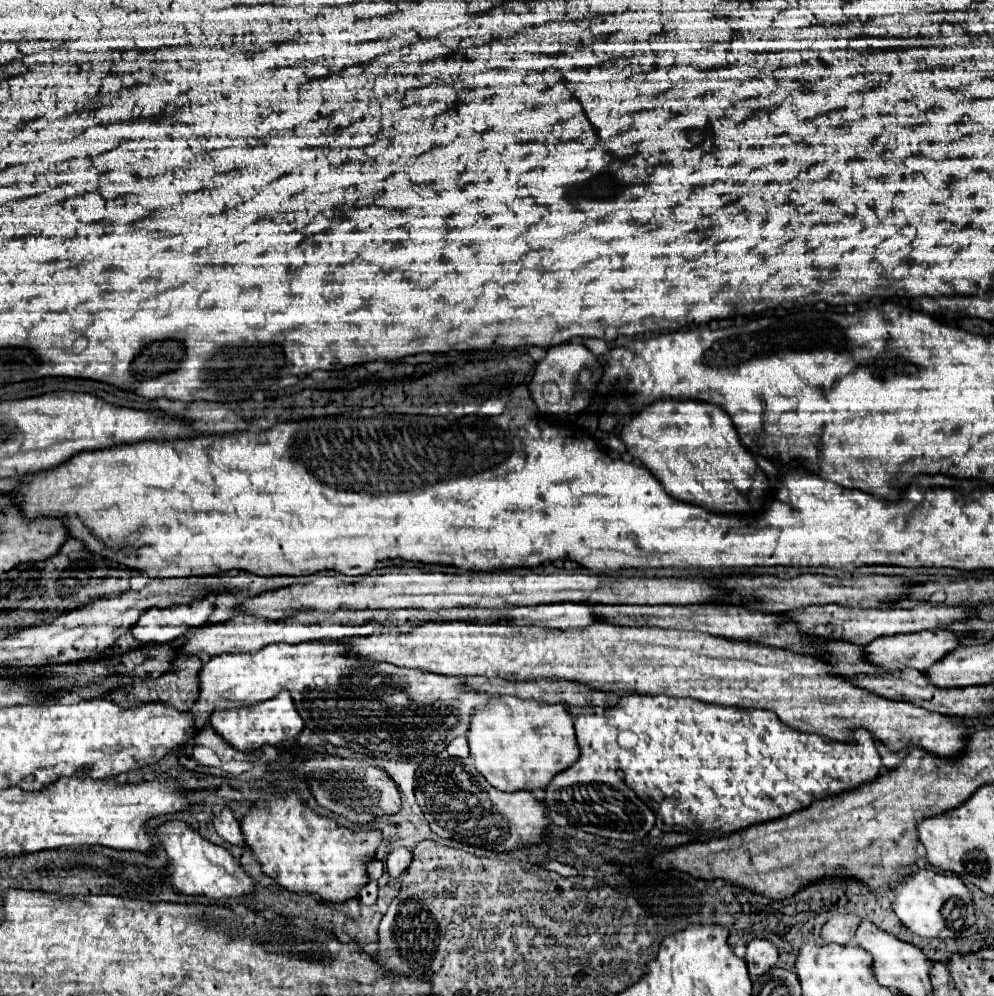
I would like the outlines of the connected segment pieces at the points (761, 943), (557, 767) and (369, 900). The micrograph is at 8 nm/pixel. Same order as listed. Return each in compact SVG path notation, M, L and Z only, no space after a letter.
M754 937L746 947L746 965L750 971L750 977L758 977L772 969L778 961L778 949L776 945L766 937Z
M492 695L484 707L474 709L466 737L474 767L500 791L544 789L556 773L568 769L580 755L572 717L564 705L520 701L512 695Z
M372 881L372 883L368 885L368 889L362 888L362 891L356 895L356 901L358 901L360 905L372 905L372 903L376 901L376 893L378 893L378 889L376 889L376 883Z

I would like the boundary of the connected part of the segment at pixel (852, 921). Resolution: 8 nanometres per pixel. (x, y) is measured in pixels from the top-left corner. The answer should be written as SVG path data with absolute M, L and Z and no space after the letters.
M852 913L830 917L822 927L824 943L840 943L840 945L852 943L852 937L854 937L858 923L860 923L860 917L856 917Z

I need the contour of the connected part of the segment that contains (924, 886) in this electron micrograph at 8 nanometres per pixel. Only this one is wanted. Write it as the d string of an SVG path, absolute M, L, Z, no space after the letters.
M930 869L912 871L900 887L894 889L892 909L900 923L920 937L958 937L974 923L972 893L954 873L936 873Z

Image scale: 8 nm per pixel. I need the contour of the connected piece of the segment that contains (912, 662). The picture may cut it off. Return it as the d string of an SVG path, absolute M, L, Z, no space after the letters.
M936 629L936 631L918 631L918 633L906 633L906 635L878 637L868 647L864 647L864 655L874 665L884 665L884 669L890 669L890 671L904 669L904 667L914 667L918 671L924 671L932 667L936 661L944 659L958 645L960 645L958 637L950 629Z

